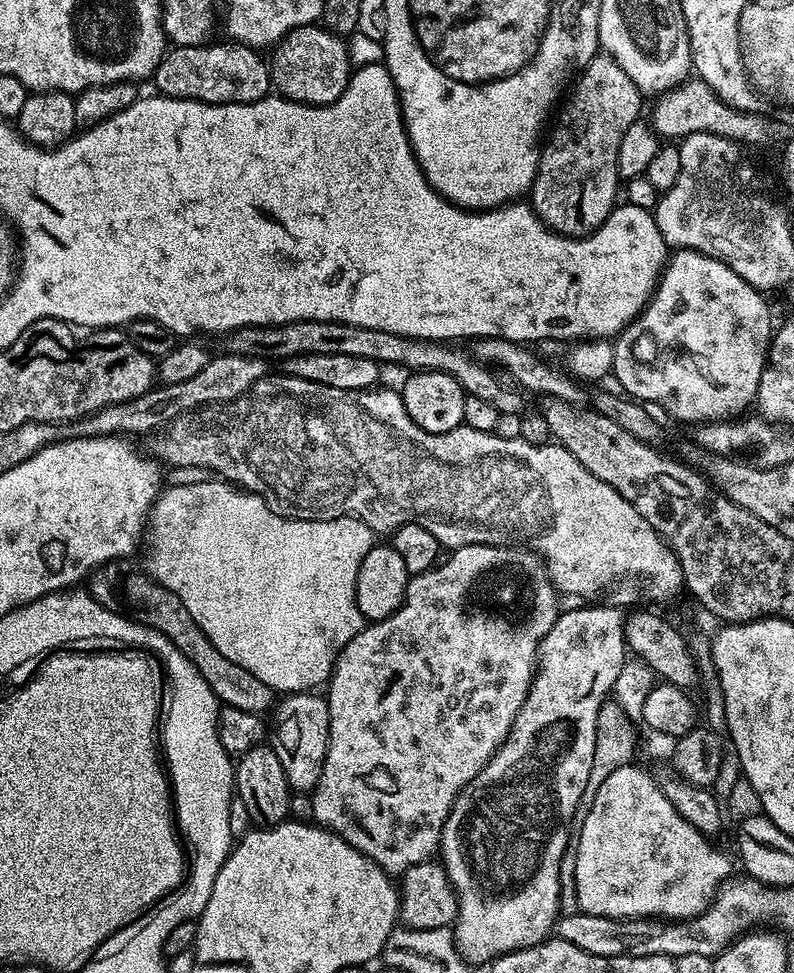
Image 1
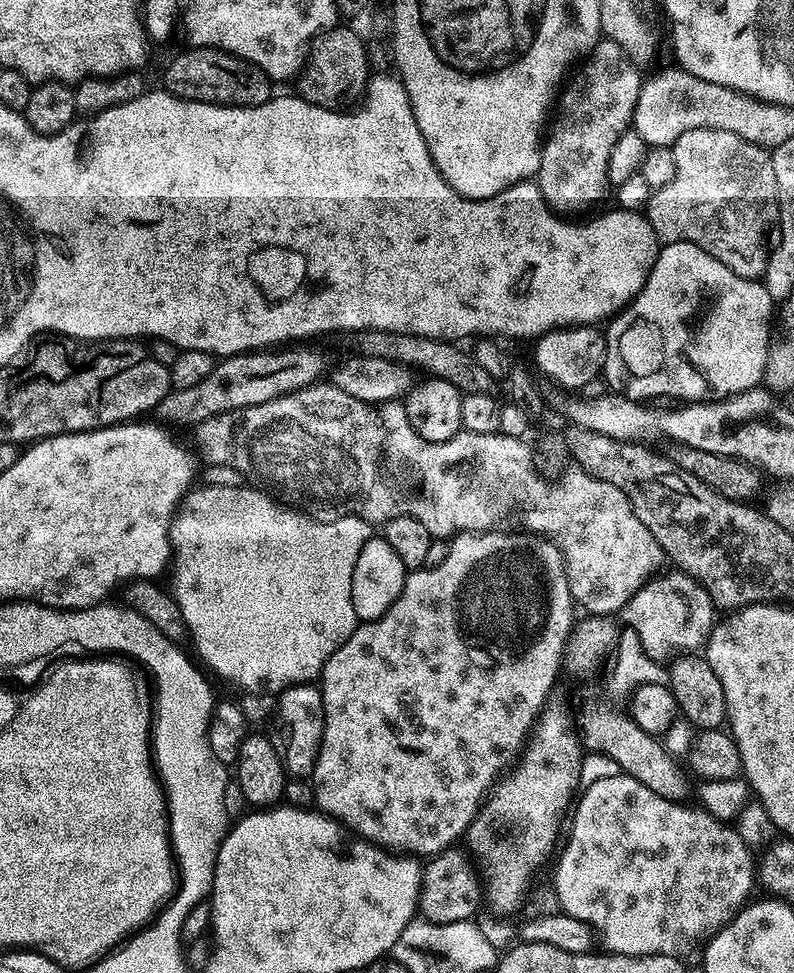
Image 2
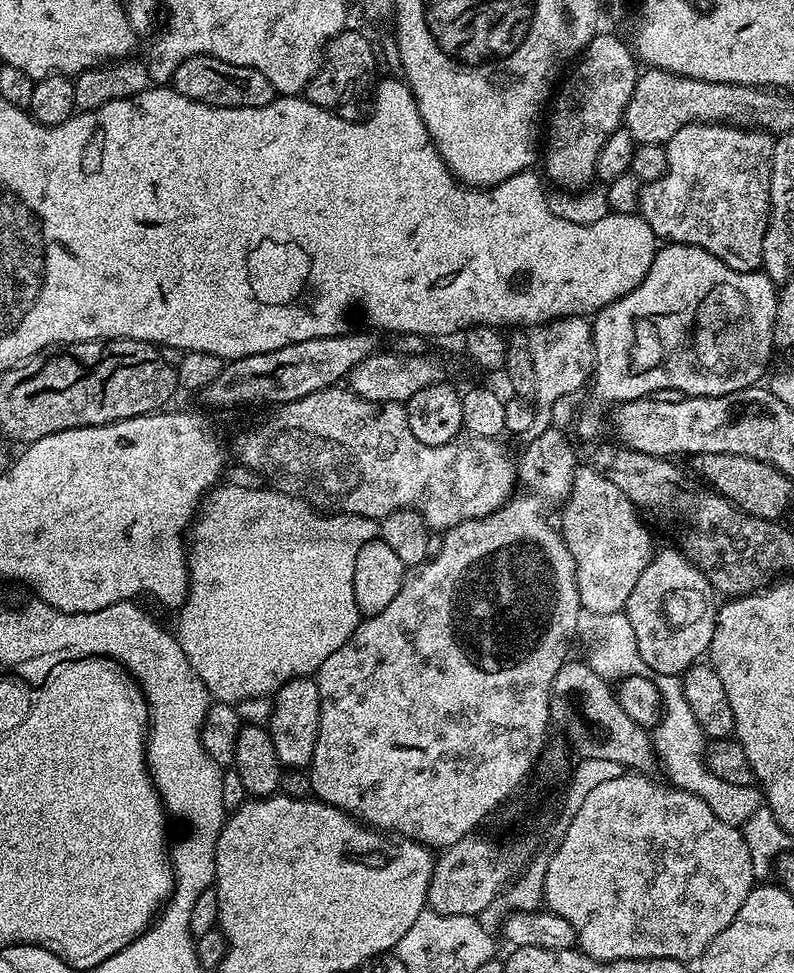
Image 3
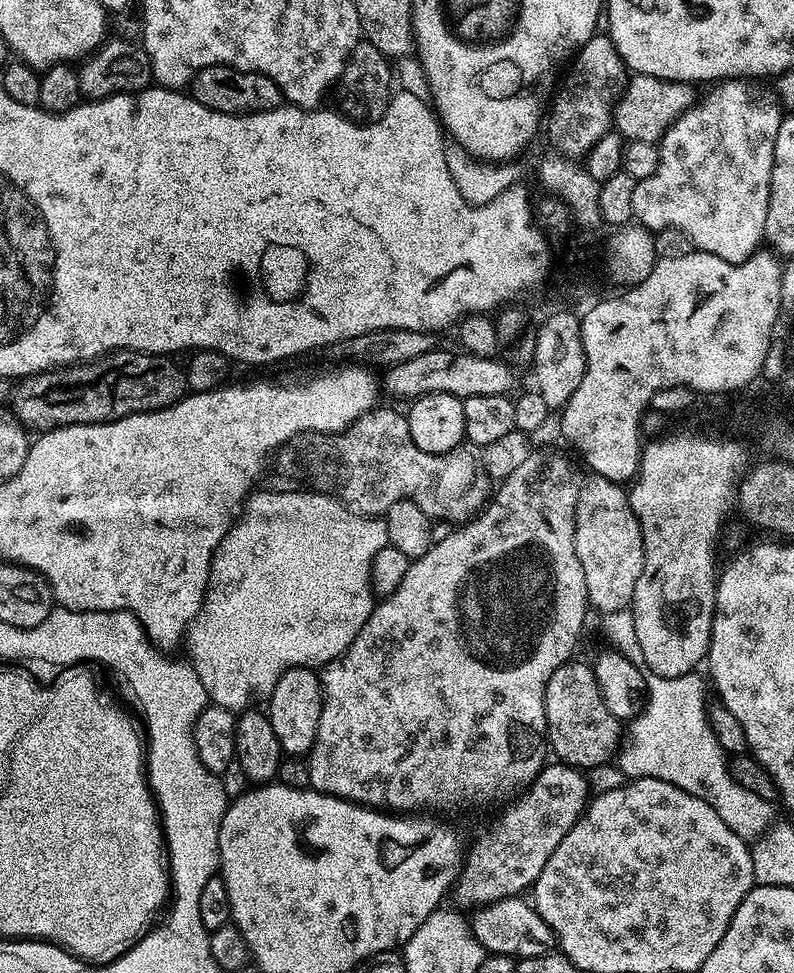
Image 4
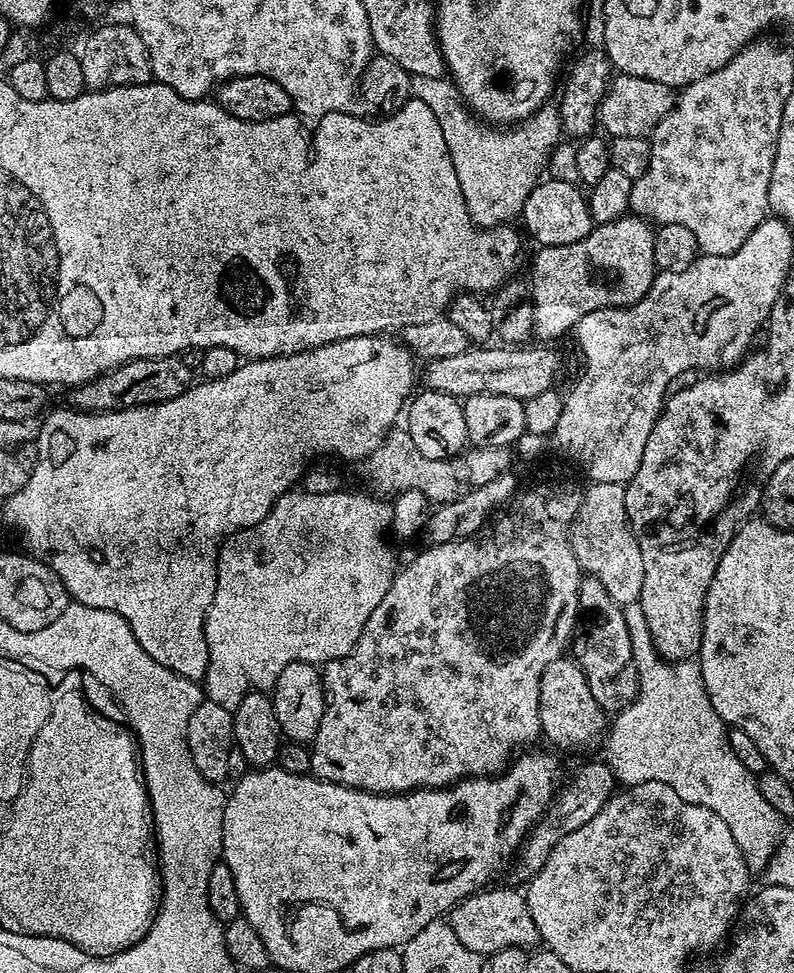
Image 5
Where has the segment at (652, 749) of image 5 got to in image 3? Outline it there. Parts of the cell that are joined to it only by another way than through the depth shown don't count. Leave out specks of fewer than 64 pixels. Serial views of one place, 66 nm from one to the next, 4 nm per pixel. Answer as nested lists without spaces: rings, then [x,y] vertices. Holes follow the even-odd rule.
[[[681,694],[664,696],[664,713],[660,716],[654,731],[651,733],[652,746],[657,761],[672,775],[671,783],[684,792],[692,792],[722,818],[722,822],[742,826],[754,810],[762,806],[762,792],[759,787],[743,788],[734,786],[722,778],[718,778],[708,769],[702,753],[706,748],[706,735],[694,716],[686,698]]]

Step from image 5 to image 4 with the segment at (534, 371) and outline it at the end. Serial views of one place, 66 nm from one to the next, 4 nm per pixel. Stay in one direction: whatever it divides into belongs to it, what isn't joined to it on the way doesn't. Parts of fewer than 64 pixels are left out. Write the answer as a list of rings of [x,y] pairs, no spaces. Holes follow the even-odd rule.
[[[443,346],[432,348],[430,354],[422,354],[418,358],[410,358],[401,364],[393,364],[382,376],[382,388],[392,396],[401,396],[404,402],[417,400],[426,394],[454,394],[461,400],[475,398],[478,394],[511,393],[516,384],[513,365],[496,356],[475,356],[473,352],[455,350],[447,352]]]

